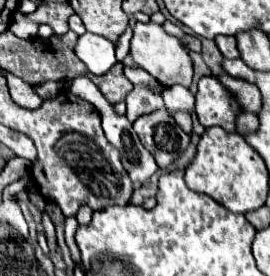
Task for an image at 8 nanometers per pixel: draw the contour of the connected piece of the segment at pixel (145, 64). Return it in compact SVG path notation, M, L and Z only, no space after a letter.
M137 22L133 28L133 38L131 38L131 58L135 60L137 66L145 68L149 74L153 74L163 86L175 86L181 84L185 88L191 86L191 78L193 78L193 60L189 56L189 50L181 44L181 40L177 40L175 36L169 36L163 26L149 22L149 24L141 24Z

